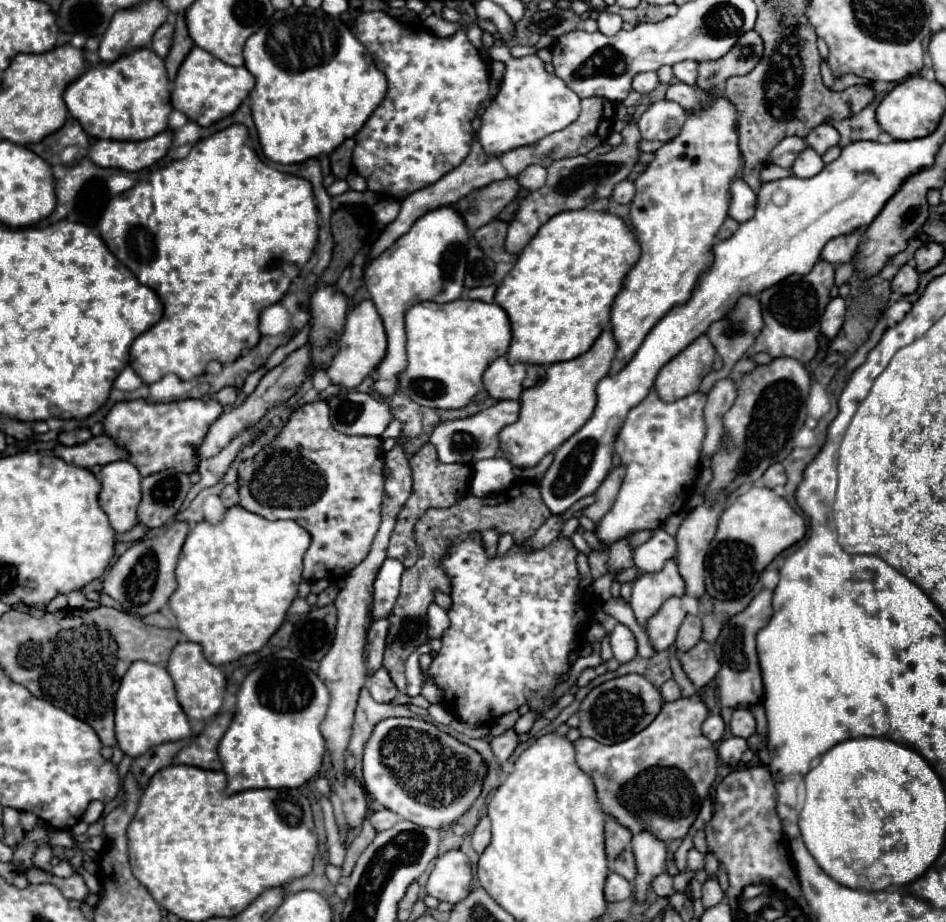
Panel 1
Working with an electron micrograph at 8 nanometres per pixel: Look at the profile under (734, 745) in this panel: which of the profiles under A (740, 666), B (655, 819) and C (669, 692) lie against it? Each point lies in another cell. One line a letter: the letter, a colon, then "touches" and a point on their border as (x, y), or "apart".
A: apart
B: touches (718, 754)
C: apart

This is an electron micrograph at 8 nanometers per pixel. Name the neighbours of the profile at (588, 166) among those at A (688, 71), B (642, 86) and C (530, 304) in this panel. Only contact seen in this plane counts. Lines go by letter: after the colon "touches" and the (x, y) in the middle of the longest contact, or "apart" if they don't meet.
A: apart
B: apart
C: touches (547, 221)

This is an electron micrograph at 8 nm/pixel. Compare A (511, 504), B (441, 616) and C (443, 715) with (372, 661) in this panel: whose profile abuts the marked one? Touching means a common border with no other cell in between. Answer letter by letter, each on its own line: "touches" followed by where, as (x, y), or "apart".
A: touches (385, 642)
B: apart
C: apart

